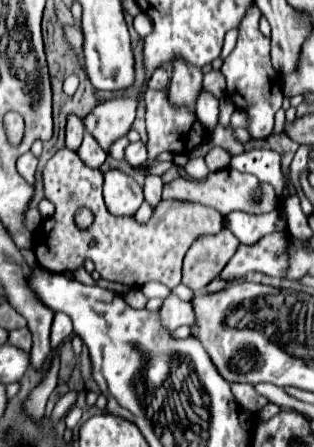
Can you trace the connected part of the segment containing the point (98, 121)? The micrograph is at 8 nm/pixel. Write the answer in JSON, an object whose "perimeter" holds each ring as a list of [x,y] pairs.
{"perimeter":[[[124,97],[124,99],[110,99],[98,103],[86,117],[84,125],[88,133],[100,143],[104,151],[108,151],[110,143],[118,137],[126,135],[132,127],[136,115],[138,99]]]}

